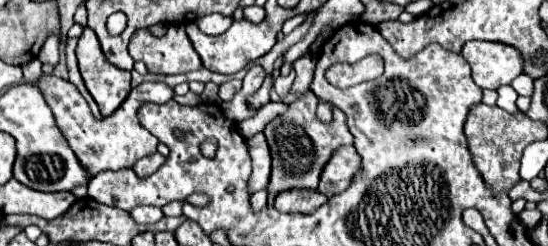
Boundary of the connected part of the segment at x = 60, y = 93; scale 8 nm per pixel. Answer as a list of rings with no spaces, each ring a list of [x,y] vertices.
[[[42,75],[36,81],[36,87],[42,91],[46,105],[54,113],[54,121],[58,129],[66,137],[70,149],[76,153],[80,165],[88,171],[90,179],[96,177],[100,171],[128,169],[138,159],[156,153],[158,139],[140,125],[136,113],[146,101],[170,101],[174,97],[174,89],[168,87],[166,83],[142,83],[136,89],[132,89],[128,99],[116,109],[116,113],[112,113],[106,119],[96,121],[90,113],[86,99],[80,95],[80,91],[70,81],[64,81],[54,75]]]

